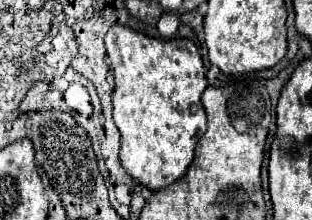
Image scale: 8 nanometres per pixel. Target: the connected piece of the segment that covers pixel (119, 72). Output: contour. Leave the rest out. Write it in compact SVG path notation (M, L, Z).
M111 26L105 36L105 48L115 76L113 120L121 132L119 160L131 178L135 178L151 192L159 192L185 174L185 170L193 162L193 150L207 130L207 116L201 104L201 94L207 88L207 78L201 54L191 40L149 38L127 26Z

